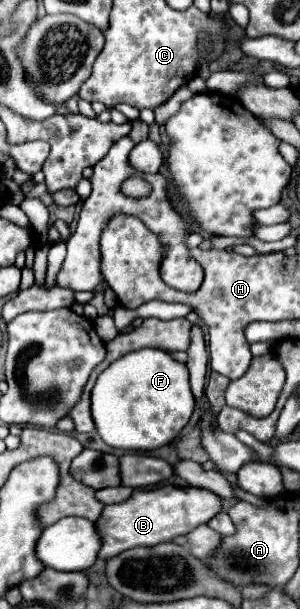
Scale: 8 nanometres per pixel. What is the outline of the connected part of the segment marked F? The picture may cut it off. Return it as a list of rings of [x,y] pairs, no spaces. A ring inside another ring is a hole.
[[[140,349],[116,359],[116,363],[108,365],[98,375],[96,385],[92,389],[92,419],[98,435],[106,445],[124,451],[154,451],[158,447],[170,445],[190,421],[192,411],[194,397],[190,391],[186,365],[178,363],[166,351],[160,349]]]

